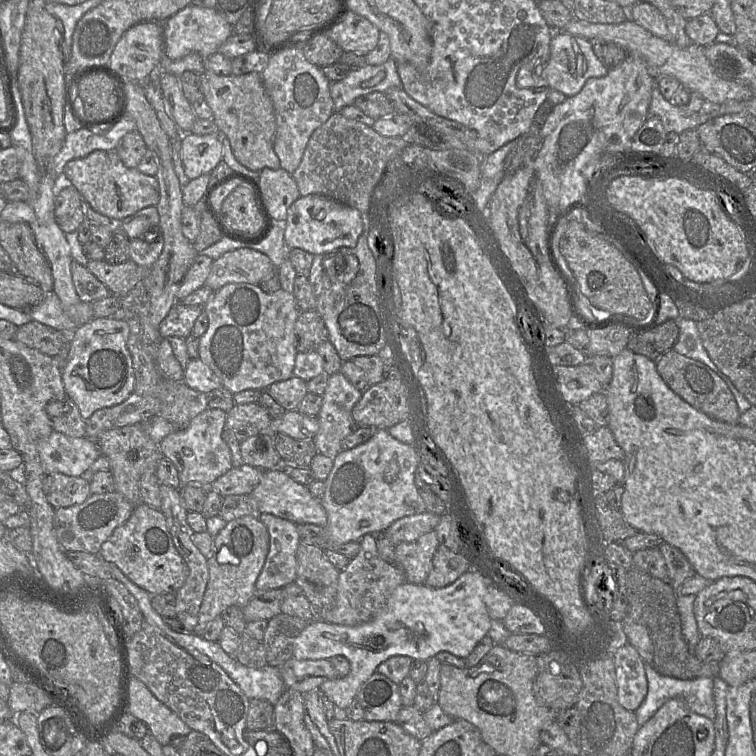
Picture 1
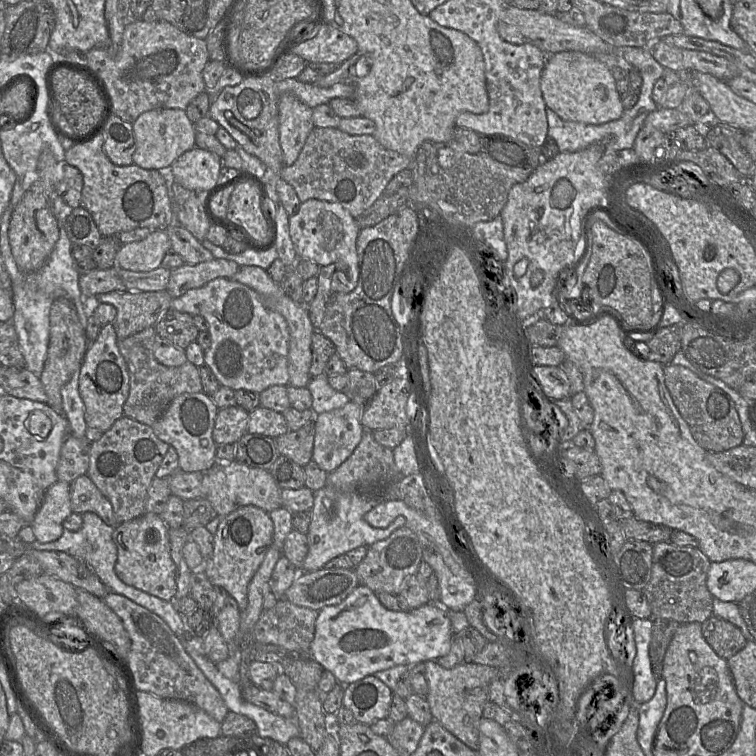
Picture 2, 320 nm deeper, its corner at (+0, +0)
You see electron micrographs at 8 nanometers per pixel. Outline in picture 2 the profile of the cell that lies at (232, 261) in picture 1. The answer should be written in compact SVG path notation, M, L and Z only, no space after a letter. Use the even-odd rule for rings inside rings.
M213 258L198 264L183 264L172 269L166 291L173 297L179 297L188 290L199 288L216 278L231 278L239 265L226 259Z

